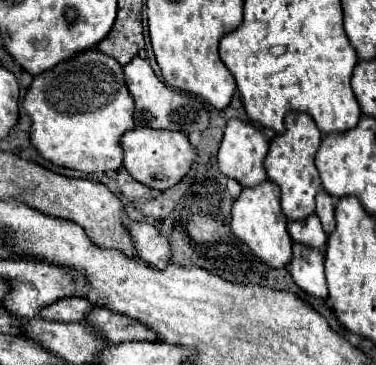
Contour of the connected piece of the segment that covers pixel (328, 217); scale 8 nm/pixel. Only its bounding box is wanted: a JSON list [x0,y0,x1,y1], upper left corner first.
[316,190,334,234]

